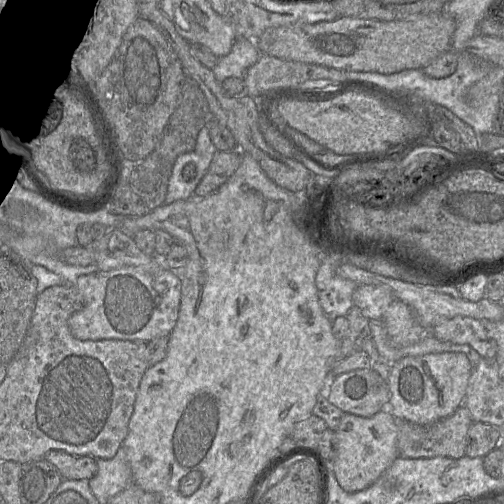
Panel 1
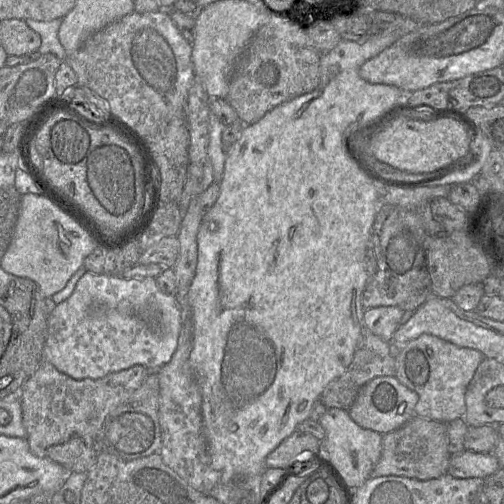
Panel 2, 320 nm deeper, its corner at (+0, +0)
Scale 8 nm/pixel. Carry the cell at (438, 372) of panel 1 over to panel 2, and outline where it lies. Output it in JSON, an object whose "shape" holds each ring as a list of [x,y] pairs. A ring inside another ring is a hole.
{"shape":[[[423,334],[409,341],[395,358],[395,377],[418,394],[416,416],[449,423],[464,417],[465,393],[483,359],[484,355],[478,350],[461,348],[439,337]]]}

